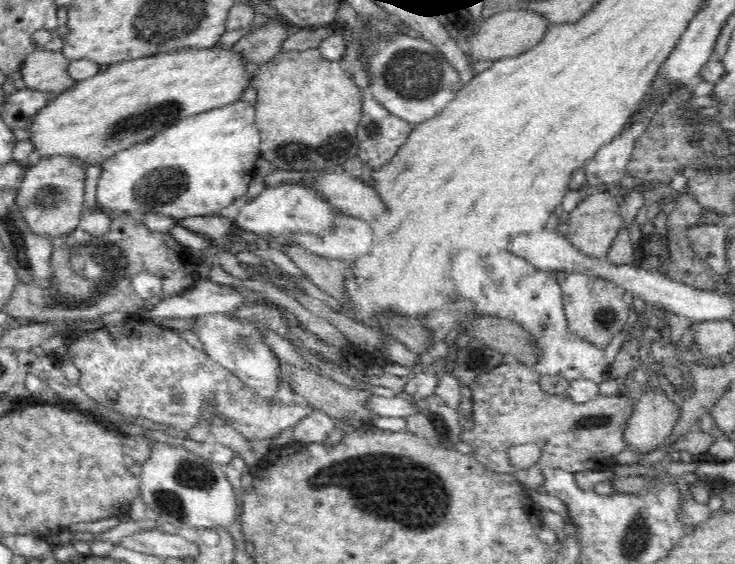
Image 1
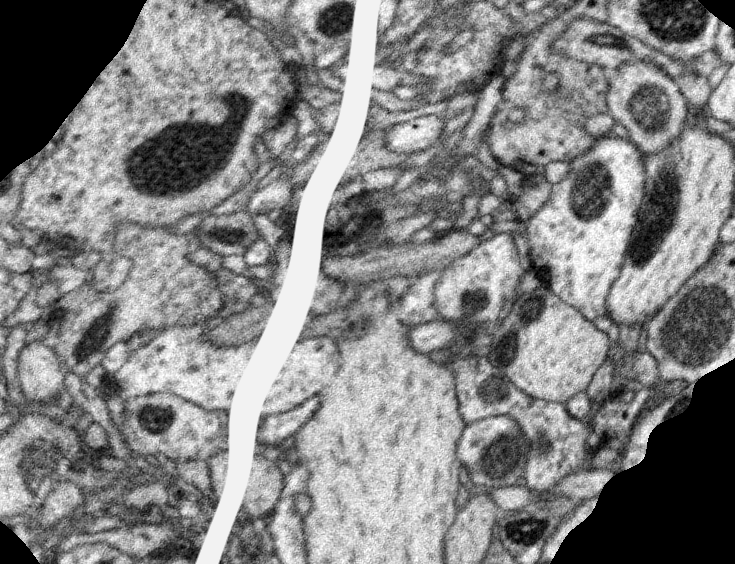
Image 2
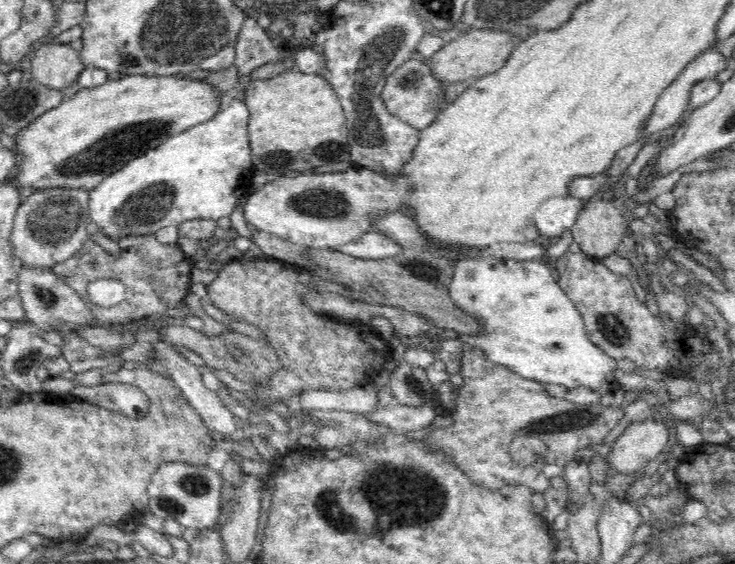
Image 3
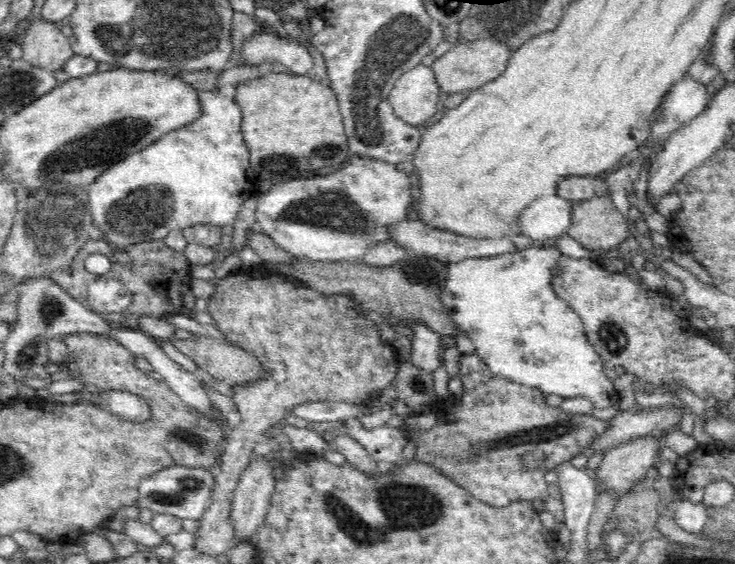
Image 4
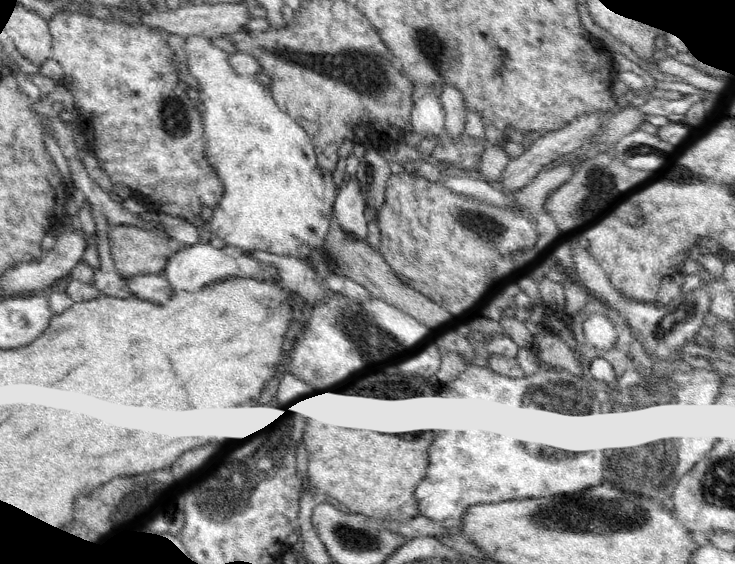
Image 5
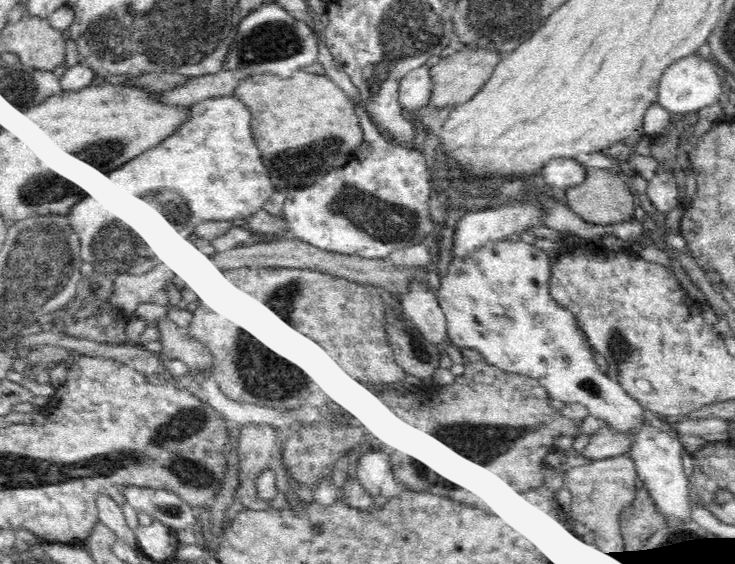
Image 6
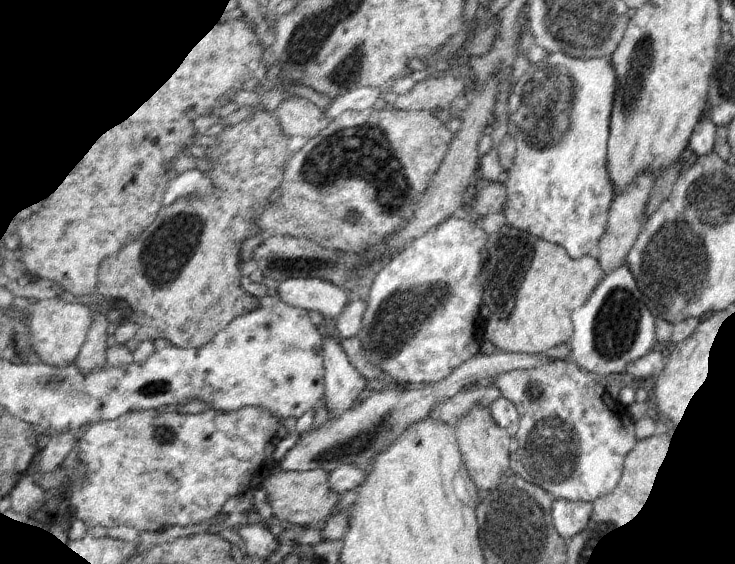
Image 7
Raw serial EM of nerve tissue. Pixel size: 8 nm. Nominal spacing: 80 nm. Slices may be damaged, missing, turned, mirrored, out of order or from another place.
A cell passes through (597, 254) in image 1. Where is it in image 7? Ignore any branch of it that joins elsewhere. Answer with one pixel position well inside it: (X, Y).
(300, 497)

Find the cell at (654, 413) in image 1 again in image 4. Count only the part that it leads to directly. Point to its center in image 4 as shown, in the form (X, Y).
(623, 467)

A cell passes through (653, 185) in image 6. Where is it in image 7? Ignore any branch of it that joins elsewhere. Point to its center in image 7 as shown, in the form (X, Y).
(259, 542)

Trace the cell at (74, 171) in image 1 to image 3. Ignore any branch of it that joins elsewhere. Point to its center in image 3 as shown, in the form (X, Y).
(51, 227)

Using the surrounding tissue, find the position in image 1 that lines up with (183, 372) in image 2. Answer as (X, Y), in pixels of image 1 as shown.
(553, 342)

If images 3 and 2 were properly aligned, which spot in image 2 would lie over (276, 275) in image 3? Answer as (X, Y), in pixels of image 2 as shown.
(438, 220)

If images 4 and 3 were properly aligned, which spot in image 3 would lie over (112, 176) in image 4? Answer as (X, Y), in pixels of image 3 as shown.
(110, 185)

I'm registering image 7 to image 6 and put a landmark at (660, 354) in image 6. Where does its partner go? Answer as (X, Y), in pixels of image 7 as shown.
(143, 469)

